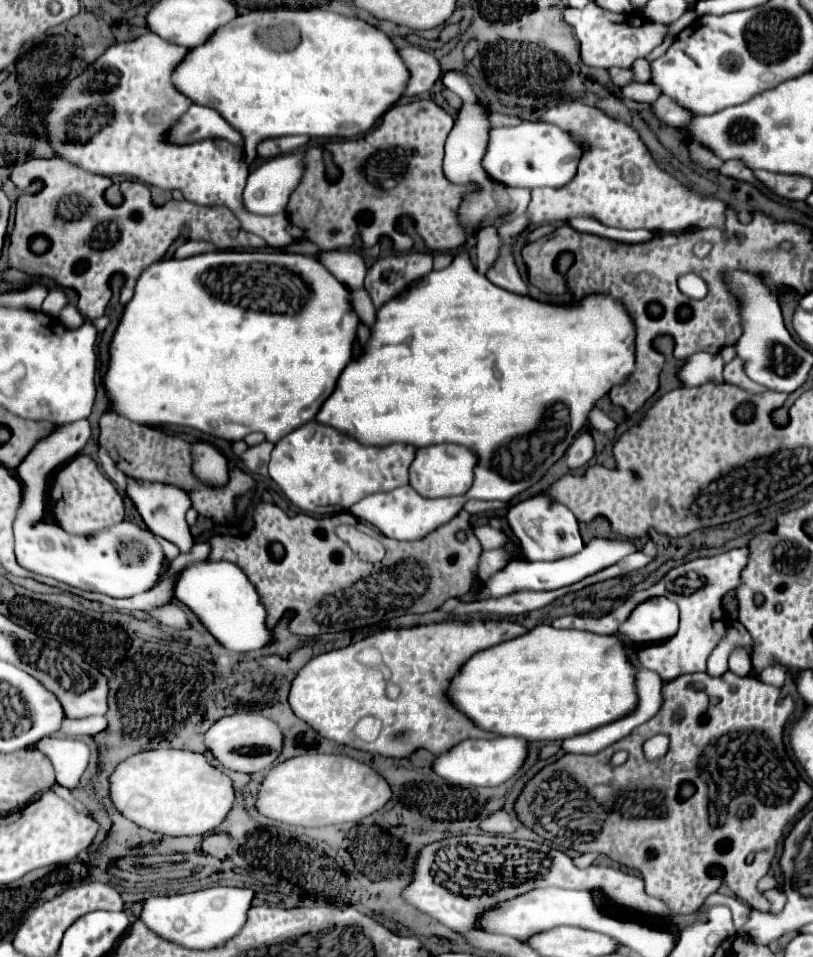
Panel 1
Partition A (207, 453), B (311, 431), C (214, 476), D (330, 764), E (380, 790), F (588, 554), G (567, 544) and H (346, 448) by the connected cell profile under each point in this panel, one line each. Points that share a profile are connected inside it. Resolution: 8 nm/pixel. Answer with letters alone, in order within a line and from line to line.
A C
B H
D E
F
G

